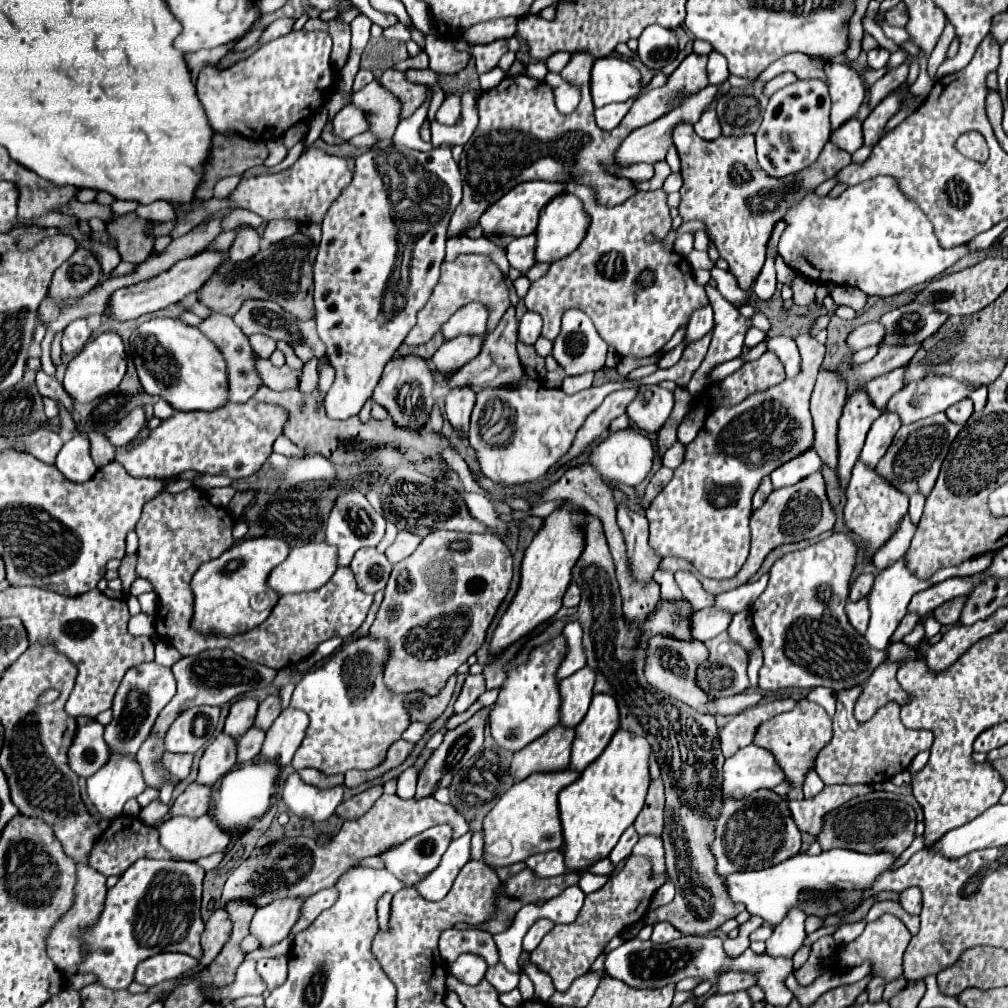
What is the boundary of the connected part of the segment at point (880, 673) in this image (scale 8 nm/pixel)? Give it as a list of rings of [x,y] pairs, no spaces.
[[[880,664],[874,670],[872,678],[866,682],[864,692],[856,704],[856,718],[860,722],[870,720],[872,714],[890,700],[904,704],[906,692],[896,682],[896,670],[898,670],[898,664]]]

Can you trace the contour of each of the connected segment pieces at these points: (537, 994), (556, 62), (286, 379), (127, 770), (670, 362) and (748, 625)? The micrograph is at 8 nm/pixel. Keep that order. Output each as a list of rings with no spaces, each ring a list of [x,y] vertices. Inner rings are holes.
[[[526,960],[522,964],[522,968],[530,976],[530,980],[534,982],[534,1000],[548,1002],[548,998],[556,992],[556,988],[552,986],[552,980],[548,978],[548,974],[544,974],[544,970],[538,970],[538,966],[532,960]]]
[[[556,52],[556,54],[552,54],[552,58],[546,58],[546,68],[550,72],[560,72],[568,60],[570,60],[568,52]]]
[[[258,354],[256,358],[256,372],[260,374],[262,382],[266,386],[270,386],[272,390],[286,390],[286,388],[296,388],[300,382],[300,374],[298,370],[290,370],[288,366],[276,368],[268,358],[260,358]]]
[[[110,756],[94,776],[86,780],[86,792],[98,814],[112,820],[122,814],[122,806],[144,790],[144,778],[134,758]]]
[[[682,342],[682,344],[678,344],[674,350],[670,350],[668,354],[664,354],[664,356],[660,358],[658,366],[660,366],[660,368],[670,368],[670,366],[674,366],[674,364],[680,360],[682,350],[684,350],[684,342]]]
[[[738,612],[738,614],[732,614],[732,620],[726,628],[728,636],[740,644],[748,654],[758,648],[758,638],[756,638],[756,630],[752,630],[752,618],[748,612]]]

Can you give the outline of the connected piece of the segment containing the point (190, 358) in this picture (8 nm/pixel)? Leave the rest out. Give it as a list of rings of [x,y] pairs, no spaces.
[[[154,318],[132,332],[130,350],[142,388],[164,398],[176,410],[216,410],[226,404],[226,362],[198,328],[178,318]]]

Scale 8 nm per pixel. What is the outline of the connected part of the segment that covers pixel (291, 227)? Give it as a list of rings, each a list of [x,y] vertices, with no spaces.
[[[270,220],[264,228],[264,240],[274,244],[274,242],[280,242],[292,234],[298,232],[298,224],[294,220]]]

